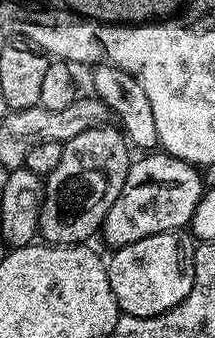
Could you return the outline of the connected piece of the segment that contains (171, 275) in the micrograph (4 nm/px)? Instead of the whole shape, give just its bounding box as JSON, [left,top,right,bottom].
[107,231,196,317]

